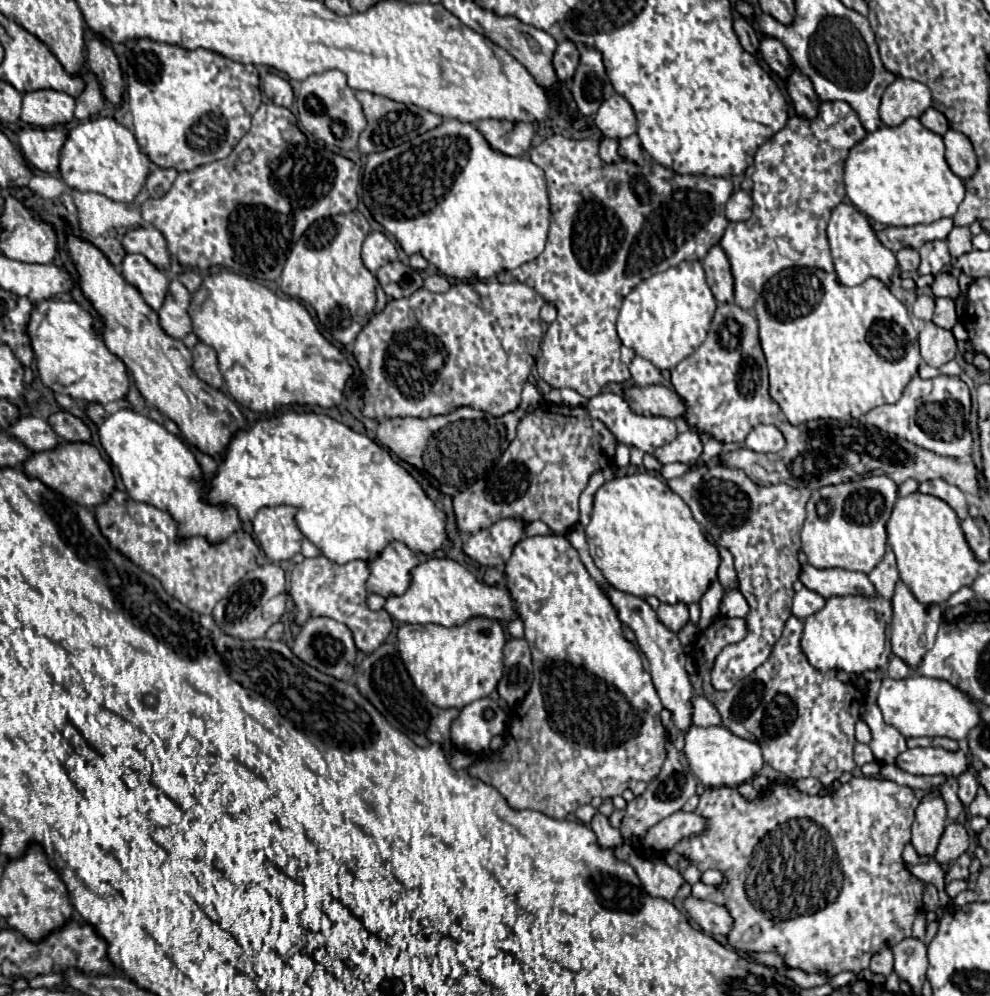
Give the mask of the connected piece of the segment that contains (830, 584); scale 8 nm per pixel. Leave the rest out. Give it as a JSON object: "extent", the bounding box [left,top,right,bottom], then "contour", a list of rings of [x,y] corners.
{"extent":[799,564,875,598],"contour":[[[811,564],[803,566],[799,580],[813,592],[819,592],[823,598],[831,596],[875,596],[875,588],[869,582],[867,574],[851,572],[843,568],[825,568],[817,570]]]}

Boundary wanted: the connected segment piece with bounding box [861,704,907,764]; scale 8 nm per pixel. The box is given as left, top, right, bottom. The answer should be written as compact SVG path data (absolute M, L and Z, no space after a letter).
M863 704L861 706L861 718L867 722L871 730L871 742L869 748L879 764L893 764L897 754L907 750L905 738L901 732L897 732L893 726L887 726L883 722L881 710L877 704Z

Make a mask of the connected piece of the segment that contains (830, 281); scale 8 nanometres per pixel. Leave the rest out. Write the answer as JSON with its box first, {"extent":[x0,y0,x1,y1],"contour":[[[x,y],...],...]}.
{"extent":[755,268,921,426],"contour":[[[787,268],[765,284],[755,304],[755,314],[759,320],[759,340],[769,368],[771,398],[781,406],[793,426],[817,418],[857,420],[877,406],[895,404],[909,380],[917,374],[921,362],[917,330],[907,306],[877,278],[847,288],[835,274],[827,274],[825,270]]]}

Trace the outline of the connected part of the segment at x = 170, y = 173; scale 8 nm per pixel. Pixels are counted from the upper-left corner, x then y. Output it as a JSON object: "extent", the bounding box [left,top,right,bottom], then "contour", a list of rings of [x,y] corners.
{"extent":[145,168,177,198],"contour":[[[157,168],[147,176],[145,188],[147,188],[151,198],[161,198],[161,196],[165,196],[169,192],[175,178],[177,178],[177,170],[173,170],[173,168]]]}

